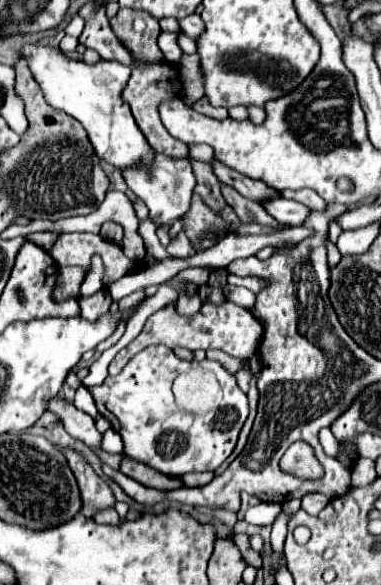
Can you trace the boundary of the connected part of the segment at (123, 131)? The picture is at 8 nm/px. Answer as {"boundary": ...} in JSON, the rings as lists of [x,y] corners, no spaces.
{"boundary":[[[25,44],[19,56],[29,62],[29,70],[35,82],[41,86],[47,104],[63,110],[83,124],[95,148],[95,154],[101,160],[117,168],[127,168],[153,158],[153,148],[149,146],[145,136],[141,136],[129,104],[121,98],[121,92],[131,78],[129,66],[117,60],[99,60],[95,64],[87,64],[85,60],[69,58],[61,48],[43,44]]]}

